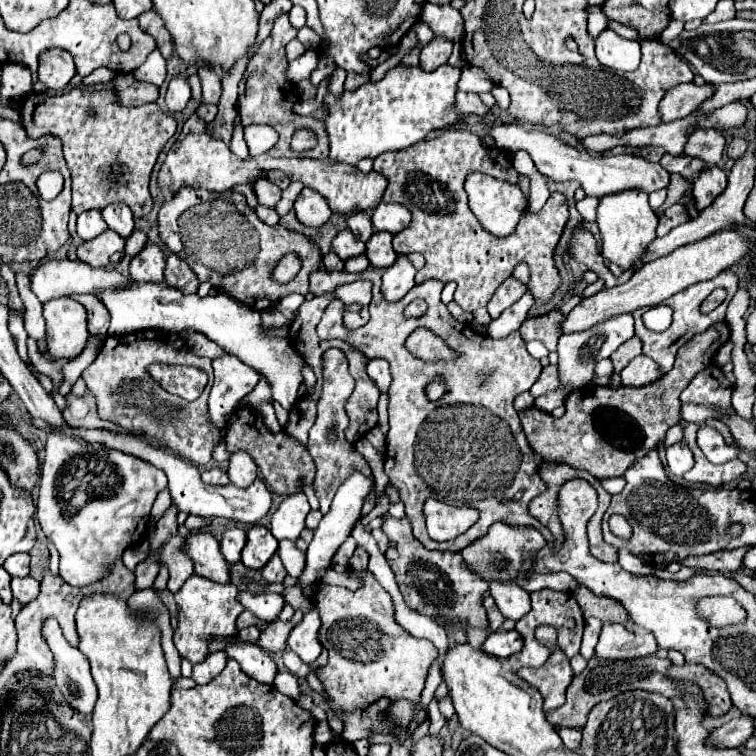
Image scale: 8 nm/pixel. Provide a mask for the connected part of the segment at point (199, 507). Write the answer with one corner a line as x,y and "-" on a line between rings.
65,428
65,434
75,434
75,436
87,440
87,442
99,442
99,444
105,444
109,448
123,450
127,454
143,458
143,460
155,464
157,468
165,470
165,474
169,478
169,492
171,492
173,504
181,512
195,514
195,516
223,516
223,518
231,518
231,520
237,520
237,522
255,524
263,516
267,516
269,510
271,510
271,492
265,486
265,482
259,480
259,478
257,478
257,482
253,482
253,486
249,486
245,490
237,488
233,484
209,486
201,480
201,474
199,474
197,466
193,466
187,460
183,460
179,456
173,456
173,454
153,446
147,438
137,438
137,436
131,436
131,434
113,434
113,432
105,432
105,430
87,430
87,428

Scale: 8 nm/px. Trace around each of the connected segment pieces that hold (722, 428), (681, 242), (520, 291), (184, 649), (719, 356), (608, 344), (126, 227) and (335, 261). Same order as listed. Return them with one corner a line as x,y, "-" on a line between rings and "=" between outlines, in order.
709,419
706,421
706,424
713,427
715,430
721,433
721,435
724,437
726,444
731,445
734,443
733,436
726,424
723,422
717,420
717,419
=
751,130
751,132
747,134
747,142
749,142
749,150
747,150
745,158
743,158
743,160
737,160
735,166
731,168
731,172
727,174
727,188
725,188
725,192
721,192
721,194
713,200
713,204
711,204
709,208
701,210
699,216
695,216
695,218
691,218
689,222
685,222
685,224
673,228
669,234
657,238
657,240
653,242
653,246
649,246
649,254
645,254
645,262
647,262
647,260
661,258
661,256
667,256
667,254
671,254
675,248
681,248
681,246
685,246
685,244
703,240
703,238
715,234
717,230
721,230
721,228
725,228
725,226
731,226
731,224
737,224
737,222
739,222
739,224
745,224
743,204
745,204
745,200
747,200
747,194
749,194
751,188
753,188
753,176
755,176
755,158
753,158
755,130
=
509,276
509,278
497,288
497,292
493,294
493,298
489,300
487,310
489,310
491,318
497,318
505,308
513,306
525,292
527,292
527,288
525,288
517,278
=
193,574
181,590
175,594
175,600
181,608
179,616
179,628
175,630
173,642
181,656
189,658
193,664
205,660
207,652
207,640
209,636
237,636
235,630
235,618
243,612
243,606
237,602
237,586
235,584
217,584
209,578
201,578
=
728,340
719,350
717,351
717,354
715,355
715,363
719,367
722,367
726,363
731,361
731,352
733,349
733,343
731,340
=
621,314
617,318
609,318
585,332
573,332
573,334
563,334
559,338
559,346
557,346
557,354
559,354
559,362
557,362
557,368
559,368
559,388
557,390
551,390
539,398
535,398
535,406
539,410
547,410
551,412
553,408
557,406
563,406
565,404
565,398
577,390
577,388
583,388
587,384
593,384
593,378
595,378
595,364
603,358
609,358
625,340
629,340
633,336
633,316
631,314
=
109,204
101,214
103,214
103,220
107,222
107,226
111,230
115,230
117,234
121,234
123,238
129,238
131,232
135,230
133,212
125,204
=
329,252
329,254
323,256
323,266
325,266
325,270
329,270
329,272
333,272
333,270
343,270
343,260
341,260
335,252

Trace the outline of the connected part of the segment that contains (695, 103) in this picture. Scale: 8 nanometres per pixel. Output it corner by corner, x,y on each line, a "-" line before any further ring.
685,82
677,84
673,90
665,94
661,100
661,116
663,122
671,122
677,118
685,118
693,110
697,110
707,98
711,98
715,92
713,84
695,84
695,82

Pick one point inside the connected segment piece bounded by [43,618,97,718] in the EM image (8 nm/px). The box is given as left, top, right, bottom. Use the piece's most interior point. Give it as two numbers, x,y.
72,675

